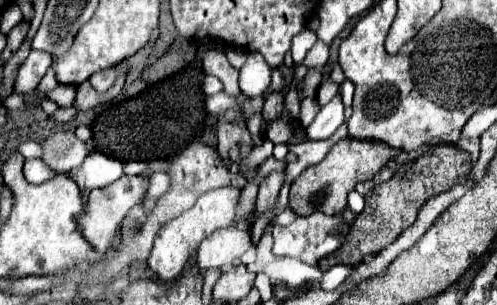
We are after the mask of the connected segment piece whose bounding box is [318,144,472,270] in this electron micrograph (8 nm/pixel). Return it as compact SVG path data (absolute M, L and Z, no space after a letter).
M436 144L422 156L418 156L412 162L412 168L404 174L394 174L388 182L376 184L368 194L366 194L366 208L356 216L354 224L350 226L350 236L338 248L334 254L322 258L318 266L326 270L326 264L336 266L336 264L346 264L346 266L356 266L358 262L364 260L368 254L380 252L386 244L394 242L408 226L414 224L418 208L432 196L448 190L460 176L468 174L472 168L470 154L464 152L462 148L454 144Z

